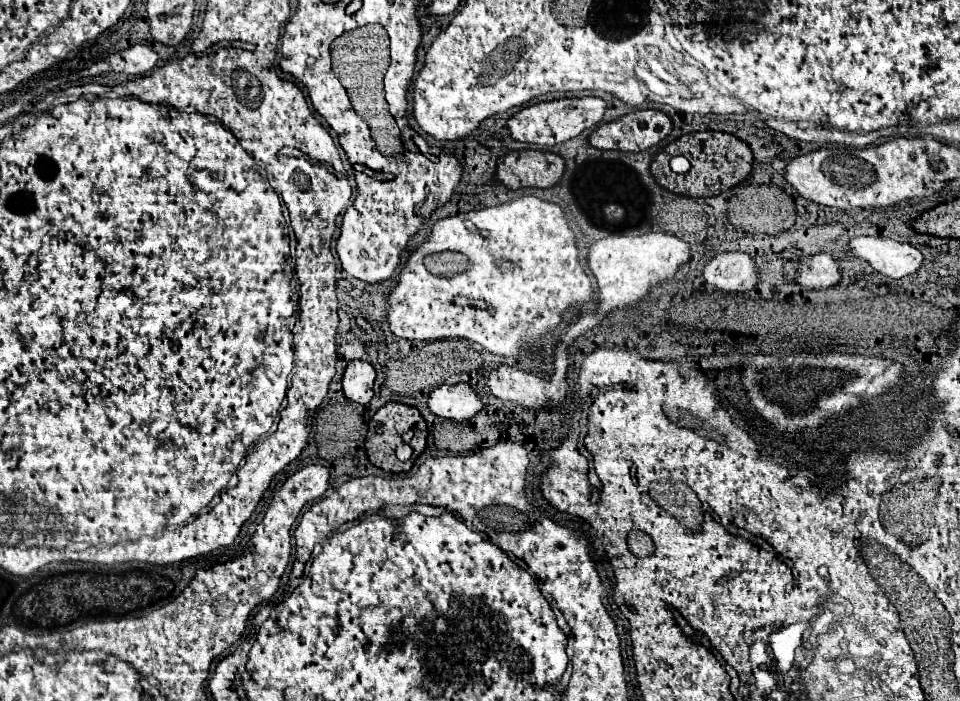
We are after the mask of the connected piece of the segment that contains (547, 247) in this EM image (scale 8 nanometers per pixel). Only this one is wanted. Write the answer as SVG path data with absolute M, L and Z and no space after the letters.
M522 196L502 206L438 220L428 238L416 246L414 252L410 252L398 284L392 288L386 300L386 318L392 334L398 338L466 338L478 342L492 354L520 360L530 352L520 344L546 338L558 328L562 312L570 304L588 302L590 298L592 286L578 264L574 232L568 228L564 212L552 202L544 202L534 196Z

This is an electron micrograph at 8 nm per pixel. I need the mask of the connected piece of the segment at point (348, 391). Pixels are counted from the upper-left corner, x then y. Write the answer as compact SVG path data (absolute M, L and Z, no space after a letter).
M352 360L342 376L344 396L356 404L368 404L374 396L374 380L376 370L362 360Z

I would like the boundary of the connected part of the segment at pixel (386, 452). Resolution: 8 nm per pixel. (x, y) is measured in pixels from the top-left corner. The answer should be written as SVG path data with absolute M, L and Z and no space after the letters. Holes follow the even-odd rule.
M388 402L386 406L382 406L374 418L370 420L370 430L368 430L368 436L366 436L366 454L368 454L368 460L376 466L376 468L382 468L386 472L392 472L392 474L400 474L400 472L408 472L414 464L414 460L424 452L424 446L426 446L426 436L428 436L428 430L426 430L426 422L424 418L420 416L420 412L412 406L406 406L406 404L398 404L398 402ZM398 444L408 444L414 454L408 462L400 462L396 460L394 456L394 450Z

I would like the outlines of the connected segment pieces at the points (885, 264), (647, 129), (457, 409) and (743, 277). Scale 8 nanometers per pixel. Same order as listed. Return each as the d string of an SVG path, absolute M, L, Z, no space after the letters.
M856 236L848 242L848 248L888 278L904 278L916 272L924 260L918 248L882 236Z
M634 110L614 122L602 124L588 138L592 148L644 152L664 140L672 130L672 120L658 110Z
M442 384L430 392L428 408L434 416L448 420L468 420L476 416L484 404L468 384Z
M722 252L706 262L702 276L724 292L746 292L760 280L760 268L744 252Z

